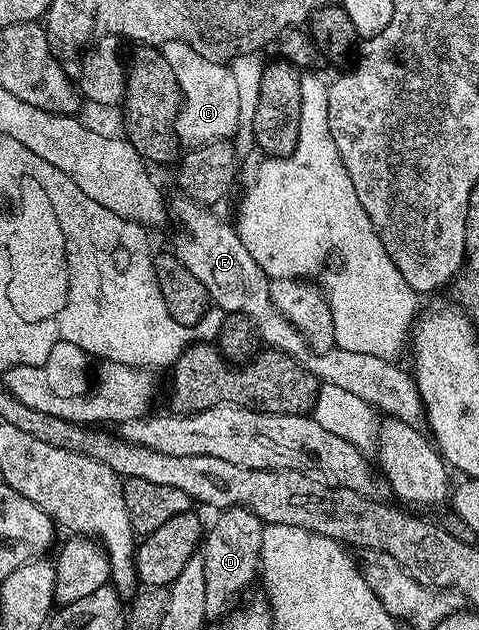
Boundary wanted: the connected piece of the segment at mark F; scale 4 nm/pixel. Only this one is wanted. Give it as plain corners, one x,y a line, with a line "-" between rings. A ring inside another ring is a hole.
181,200
176,202
175,205
173,202
172,205
173,216
175,213
178,216
179,223
182,224
182,234
175,239
172,252
174,256
180,259
180,263
184,263
184,267
188,267
188,271
192,271
192,275
196,275
196,279
200,279
200,283
204,283
211,302
215,306
219,305
223,314
240,312
240,314
246,315
254,325
259,342
263,346
279,349
284,355
296,359
312,376
318,378
321,384
344,387
344,391
349,391
351,395
364,399
364,403
373,405
379,414
396,417
398,420
415,427
423,424
424,410
418,388
413,376
407,370
405,373
401,369
401,364
388,359
376,359
376,355
359,355
357,351
344,351
337,347
323,353
313,352
304,339
304,335
300,335
300,331
296,331
296,327
292,327
292,323
288,323
288,319
284,319
284,315
278,312
276,303
272,303
271,278
267,277
265,271
260,267
260,263
256,263
256,259
252,259
252,255
248,255
248,247
244,247
244,243
240,243
237,228
231,222
229,225
228,222
221,221
214,214
217,212
213,208
199,205
197,201

